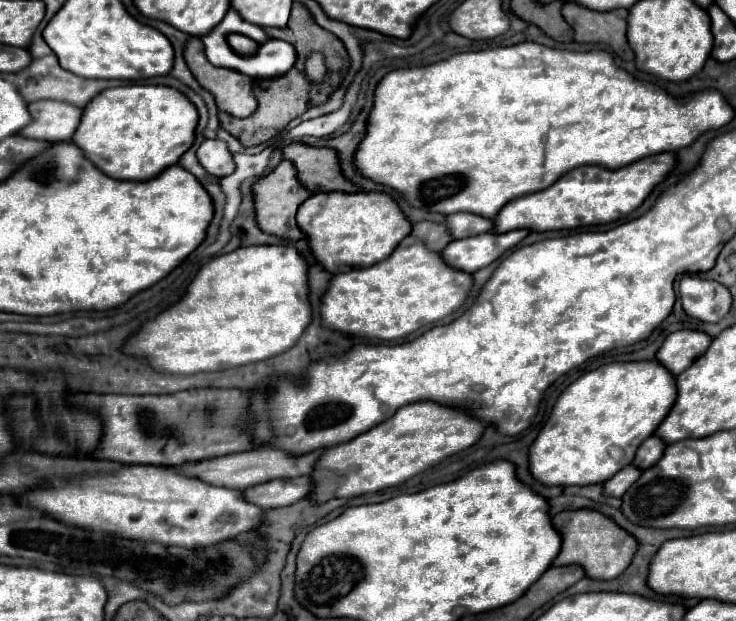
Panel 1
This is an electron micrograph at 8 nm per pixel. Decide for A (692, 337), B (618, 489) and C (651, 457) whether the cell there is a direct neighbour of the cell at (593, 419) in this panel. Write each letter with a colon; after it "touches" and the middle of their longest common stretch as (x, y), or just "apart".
A: touches (665, 367)
B: touches (617, 472)
C: touches (639, 446)

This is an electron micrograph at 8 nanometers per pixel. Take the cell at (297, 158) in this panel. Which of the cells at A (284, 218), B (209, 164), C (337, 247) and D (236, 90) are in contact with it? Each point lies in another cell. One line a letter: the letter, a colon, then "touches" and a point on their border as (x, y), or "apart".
A: touches (297, 175)
B: apart
C: touches (336, 190)
D: apart

